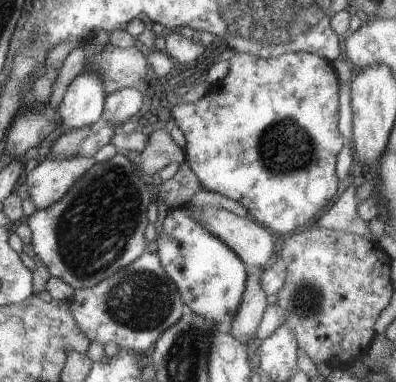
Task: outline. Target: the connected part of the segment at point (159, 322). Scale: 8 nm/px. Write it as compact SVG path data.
M149 251L96 286L75 289L68 306L80 334L86 334L88 342L105 346L112 341L138 356L146 353L170 326L174 327L184 310L180 292L161 266L157 252Z

